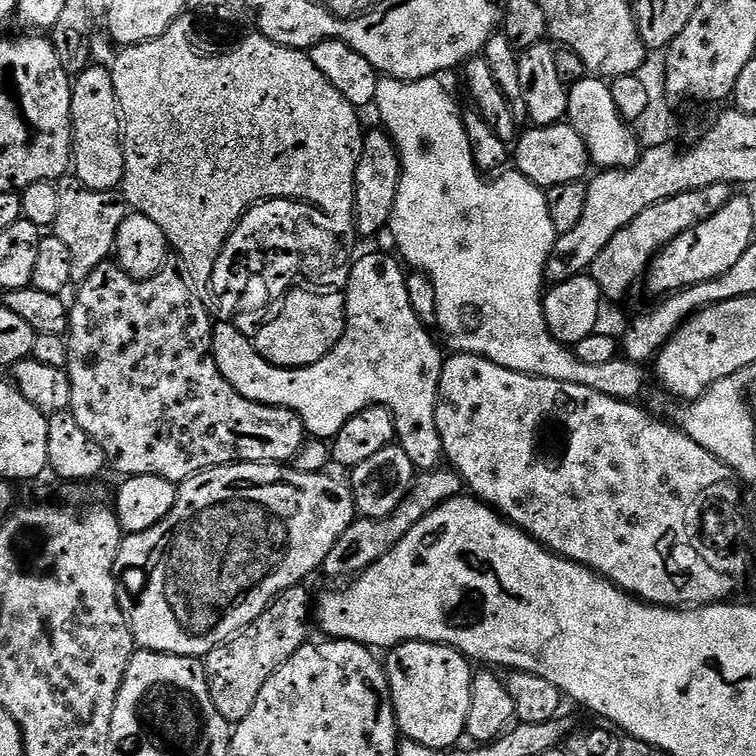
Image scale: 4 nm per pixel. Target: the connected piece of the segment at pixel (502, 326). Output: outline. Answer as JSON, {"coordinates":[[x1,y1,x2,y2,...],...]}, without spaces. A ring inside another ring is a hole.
{"coordinates":[[381,78,378,82,378,94,376,95,374,112,380,115,380,120,384,123,381,124,383,131,388,133,396,153,400,156,400,181,398,182,398,194,392,207,392,219,390,221,392,240,396,243,397,248,395,251,399,253,403,263,409,269,422,272,430,278,430,282,434,286,434,292,438,298,436,324,438,328,441,328,445,332,445,341,443,340,443,343,445,345,448,343,452,347,451,351,453,353,465,352,466,354,481,356,498,366,506,366,510,370,521,372,527,376,554,378,554,382,574,382,574,386,590,386,590,390,598,390,615,400,639,401,641,399,639,396,643,394,644,387,648,384,648,376,644,373,645,369,641,365,633,364,627,358,617,358,597,368,586,365,585,362,580,361,576,357,575,351,571,347,560,344,547,328,542,293,546,288,548,259,552,253,552,248,556,244,558,233,554,230,554,222,550,222,550,210,548,209,548,198,545,189,539,188,538,185,530,182,522,173,515,170,505,171,495,178,485,178,482,175,474,162,472,143,464,129,462,108,456,105,455,98,439,84,440,82,436,78,430,80,394,80,391,78]]}

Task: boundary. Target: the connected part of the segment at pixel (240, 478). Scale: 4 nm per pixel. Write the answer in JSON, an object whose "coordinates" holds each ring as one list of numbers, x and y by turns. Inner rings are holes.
{"coordinates":[[227,464,221,468,208,468,205,472,200,472,197,476,191,476,179,485,174,502,174,510,145,532,133,532,125,535,120,541,118,558,116,564,112,567,112,572,116,576,118,585,116,597,120,603,120,609,124,611,124,616,128,620,128,625,132,631,132,637,136,639,137,645,141,649,150,652,165,652,175,656,194,656,203,658,208,653,222,646,232,637,239,634,258,614,267,610,272,601,277,596,282,595,288,588,295,588,305,583,311,572,319,573,326,562,326,554,330,554,334,542,346,534,346,530,352,525,353,520,357,519,358,501,354,495,353,489,347,483,344,484,334,477,328,476,324,472,318,474,302,474,296,468,282,464]]}

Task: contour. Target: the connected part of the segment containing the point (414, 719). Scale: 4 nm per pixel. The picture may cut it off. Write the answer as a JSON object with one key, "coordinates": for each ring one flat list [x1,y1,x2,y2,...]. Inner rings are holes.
{"coordinates":[[408,640,405,644,397,644,387,653,387,656,388,685,392,695,392,705,396,711,397,729,415,744,437,750,452,747,455,749,461,743,459,740,465,739,468,731,466,718,470,718,470,694,474,668,468,657,454,651,453,648,447,648,445,644,424,644,421,640]]}

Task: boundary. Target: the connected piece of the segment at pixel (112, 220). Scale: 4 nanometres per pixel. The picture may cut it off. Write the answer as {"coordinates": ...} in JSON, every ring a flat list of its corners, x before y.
{"coordinates":[[74,174,60,177,56,189,58,222,54,225,54,234,62,238,62,243,70,249,72,284,78,286,113,255,116,235,130,209,124,203,123,195,90,190,90,186,86,186]]}

